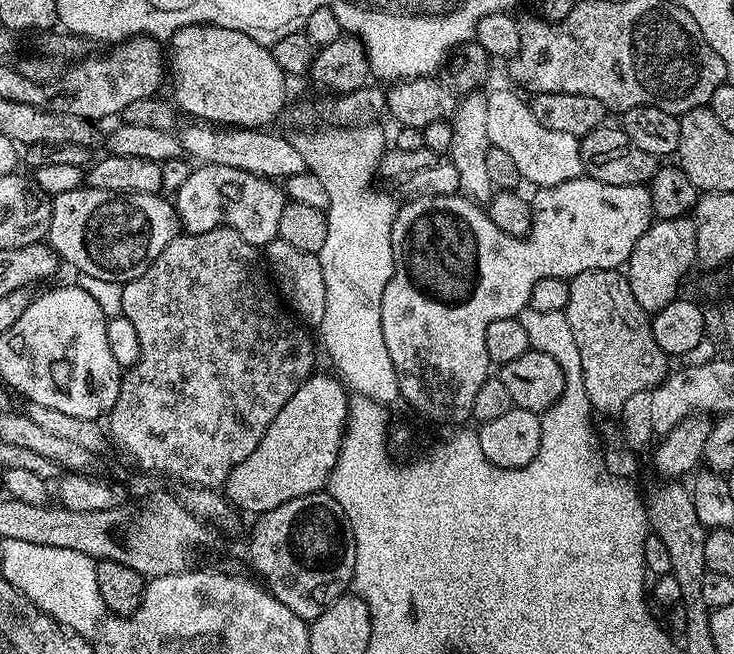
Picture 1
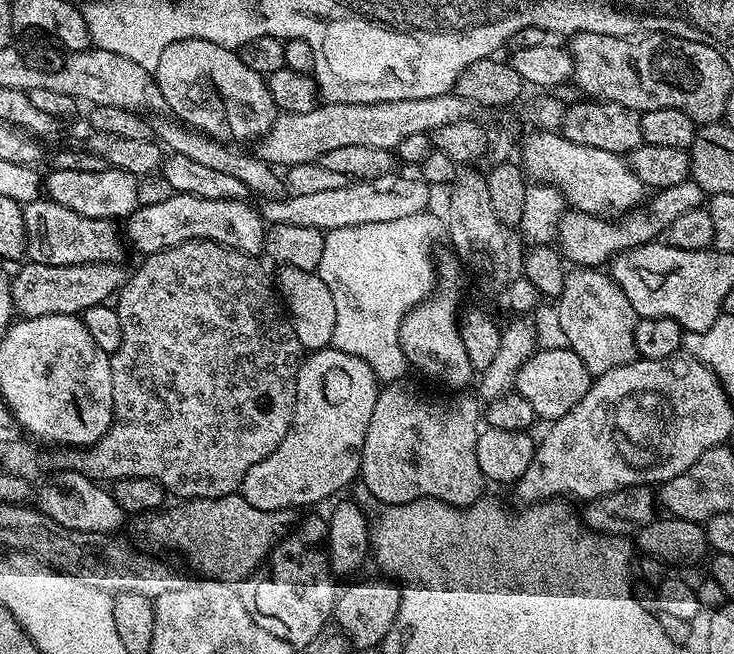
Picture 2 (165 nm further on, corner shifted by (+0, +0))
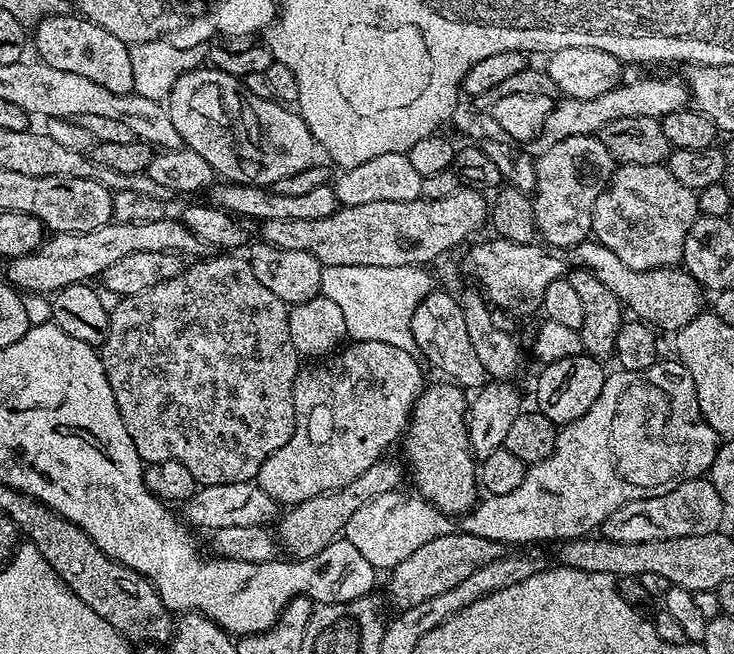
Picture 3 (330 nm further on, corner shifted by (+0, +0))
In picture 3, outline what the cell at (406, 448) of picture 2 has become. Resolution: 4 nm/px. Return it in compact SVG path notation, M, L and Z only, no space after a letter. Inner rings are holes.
M448 380L429 383L421 392L412 408L409 423L402 438L404 444L403 459L410 477L422 498L437 508L439 513L465 515L470 512L478 500L478 464L470 448L466 413L468 398L459 385Z

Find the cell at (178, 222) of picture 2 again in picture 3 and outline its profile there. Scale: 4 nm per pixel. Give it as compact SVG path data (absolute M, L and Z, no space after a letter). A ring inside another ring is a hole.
M165 218L158 222L113 222L106 226L98 226L98 230L58 232L49 235L44 243L39 244L30 254L22 254L22 258L7 261L6 279L13 288L24 294L54 294L59 288L92 282L95 281L95 276L96 279L103 277L104 271L114 266L118 258L126 258L126 254L143 254L149 250L178 252L184 258L200 258L205 255L206 245L180 218Z

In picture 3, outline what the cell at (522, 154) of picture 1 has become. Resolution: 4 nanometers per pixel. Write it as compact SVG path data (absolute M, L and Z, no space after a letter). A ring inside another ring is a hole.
M622 164L613 171L607 188L594 202L591 235L614 250L632 270L654 270L679 265L684 258L684 239L696 221L697 193L682 186L664 164Z

